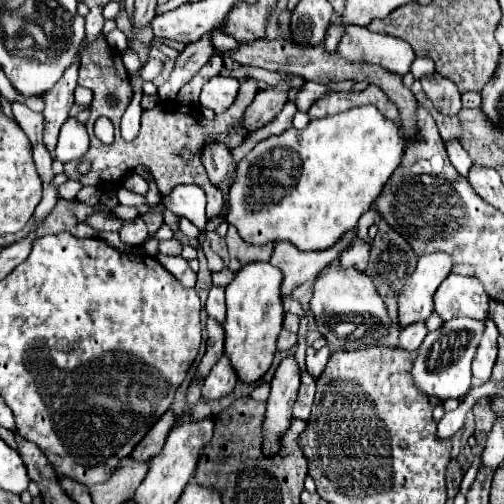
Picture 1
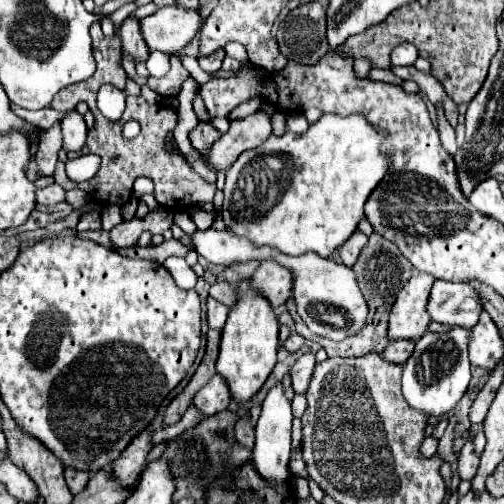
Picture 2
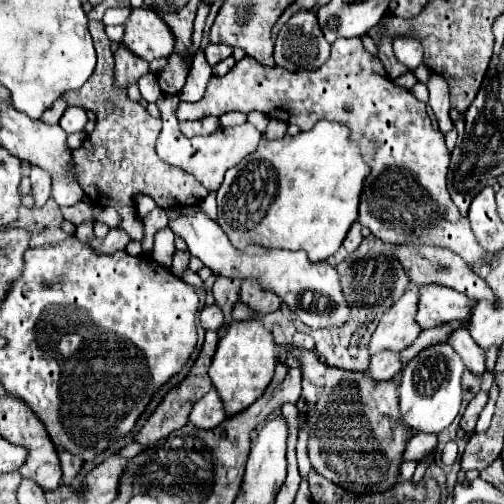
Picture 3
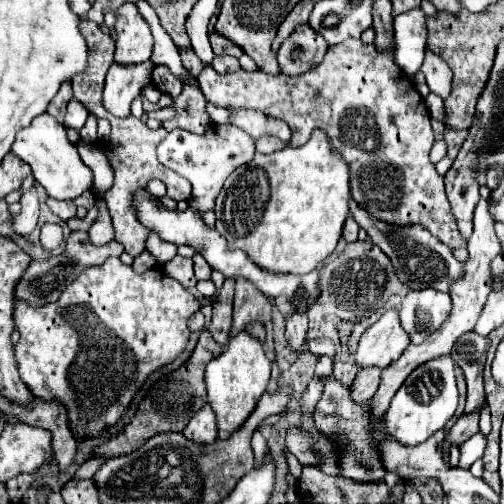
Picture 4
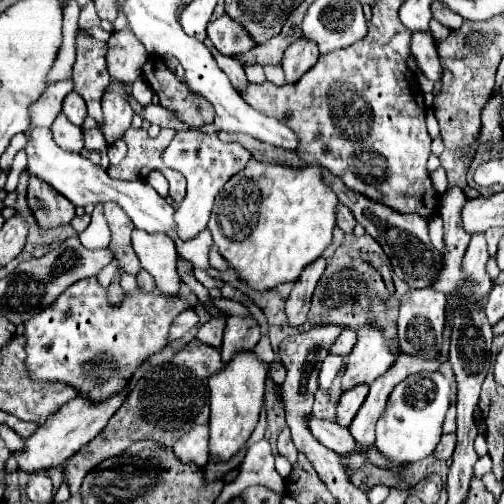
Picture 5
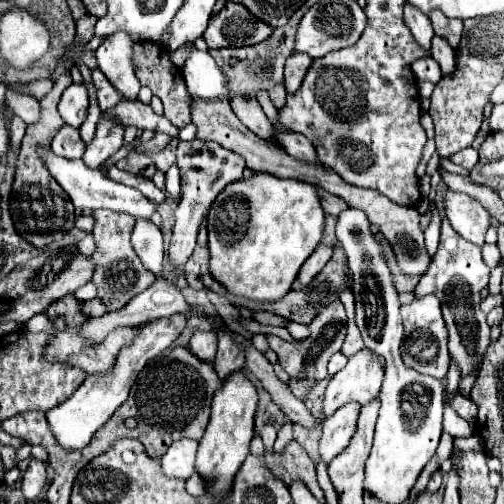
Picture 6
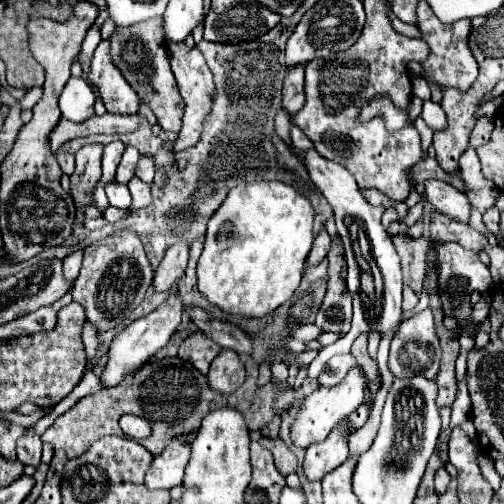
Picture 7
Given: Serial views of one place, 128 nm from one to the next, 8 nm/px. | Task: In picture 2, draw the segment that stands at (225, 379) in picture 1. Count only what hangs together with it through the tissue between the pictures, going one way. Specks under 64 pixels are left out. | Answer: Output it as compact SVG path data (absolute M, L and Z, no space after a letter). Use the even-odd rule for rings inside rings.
M218 374L194 396L194 406L204 418L228 410L228 404L230 404L230 392L224 378Z

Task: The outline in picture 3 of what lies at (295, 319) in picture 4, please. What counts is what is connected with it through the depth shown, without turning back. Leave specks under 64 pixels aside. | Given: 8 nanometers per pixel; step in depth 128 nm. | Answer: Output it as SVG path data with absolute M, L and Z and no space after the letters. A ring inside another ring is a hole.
M292 346L290 354L300 362L302 396L310 406L308 456L312 468L354 494L372 494L392 488L394 468L400 466L404 446L414 434L400 424L396 382L374 384L368 372L330 368L322 364L314 352L304 348Z

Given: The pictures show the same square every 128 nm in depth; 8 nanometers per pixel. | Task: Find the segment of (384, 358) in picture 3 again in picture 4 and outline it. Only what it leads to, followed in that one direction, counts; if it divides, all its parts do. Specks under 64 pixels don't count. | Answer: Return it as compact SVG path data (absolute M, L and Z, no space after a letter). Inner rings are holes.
M364 368L356 374L352 386L350 386L350 396L356 404L362 404L370 400L376 392L376 386L380 382L380 368Z

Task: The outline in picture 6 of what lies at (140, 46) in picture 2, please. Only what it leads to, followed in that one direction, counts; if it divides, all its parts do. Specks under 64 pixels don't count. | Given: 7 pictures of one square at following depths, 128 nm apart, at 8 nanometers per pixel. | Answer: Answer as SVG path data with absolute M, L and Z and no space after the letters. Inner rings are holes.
M104 116L98 122L94 140L86 146L86 152L82 156L84 164L88 164L88 168L100 168L110 156L114 156L120 150L122 142L124 142L124 126Z

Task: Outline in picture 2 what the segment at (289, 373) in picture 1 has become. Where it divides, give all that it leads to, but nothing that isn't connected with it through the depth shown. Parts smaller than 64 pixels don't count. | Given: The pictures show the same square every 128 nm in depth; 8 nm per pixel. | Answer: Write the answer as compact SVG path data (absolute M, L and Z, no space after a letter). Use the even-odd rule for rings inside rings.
M276 384L262 406L262 414L256 422L256 444L252 448L252 460L256 460L256 472L266 480L290 480L292 474L288 470L288 458L292 452L292 410L290 402L284 396L282 384Z

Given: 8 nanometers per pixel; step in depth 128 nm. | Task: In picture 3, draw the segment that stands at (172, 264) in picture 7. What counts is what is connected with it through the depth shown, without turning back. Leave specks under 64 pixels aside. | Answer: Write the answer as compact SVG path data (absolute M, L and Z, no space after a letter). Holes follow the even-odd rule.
M162 94L156 102L156 106L162 112L162 132L160 132L160 140L156 142L156 152L166 164L172 164L172 166L192 174L204 188L208 188L208 192L216 192L222 184L224 172L228 168L234 168L236 164L240 164L248 154L252 154L256 150L262 134L250 122L246 122L242 126L232 126L232 128L220 126L214 134L210 134L206 138L186 138L180 132L176 114L174 114L178 102L180 102L178 96L168 96L168 94Z

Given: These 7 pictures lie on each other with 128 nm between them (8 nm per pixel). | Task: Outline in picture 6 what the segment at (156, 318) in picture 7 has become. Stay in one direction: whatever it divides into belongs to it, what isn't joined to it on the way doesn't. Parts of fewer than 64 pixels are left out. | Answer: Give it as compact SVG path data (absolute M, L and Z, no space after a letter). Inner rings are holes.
M184 314L146 322L144 326L140 326L140 336L136 336L136 340L132 340L132 344L128 344L128 348L120 348L120 356L116 356L116 364L114 364L112 372L106 372L104 376L88 376L84 380L84 384L64 404L47 411L46 418L54 436L60 442L60 446L66 450L84 448L88 444L88 440L92 438L92 434L98 428L102 428L102 424L114 414L114 410L118 406L122 406L126 402L128 392L130 392L138 372L146 366L146 362L156 358L162 350L166 350L180 336L184 326L186 326ZM76 404L78 404L78 412L76 412Z

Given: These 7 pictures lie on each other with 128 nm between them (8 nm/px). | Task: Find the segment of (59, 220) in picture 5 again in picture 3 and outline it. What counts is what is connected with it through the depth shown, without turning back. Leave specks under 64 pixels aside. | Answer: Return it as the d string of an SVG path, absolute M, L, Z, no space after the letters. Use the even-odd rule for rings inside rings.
M80 202L80 204L74 204L72 208L60 208L64 220L70 220L72 224L82 224L84 220L92 220L92 208L88 202Z

